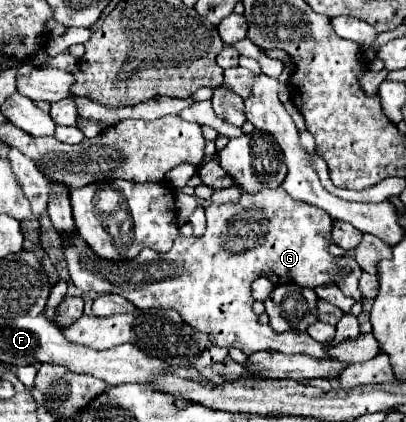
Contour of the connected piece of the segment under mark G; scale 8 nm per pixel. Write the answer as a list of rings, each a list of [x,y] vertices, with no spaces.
[[[281,187],[277,189],[261,189],[257,195],[243,193],[241,203],[227,203],[227,205],[209,205],[207,207],[207,231],[201,239],[195,237],[177,237],[173,249],[169,253],[155,253],[151,249],[143,249],[137,259],[131,261],[105,261],[97,257],[89,245],[75,233],[73,237],[67,237],[63,241],[63,253],[69,263],[69,275],[75,287],[79,287],[83,293],[117,293],[131,301],[137,309],[175,309],[181,315],[181,321],[191,325],[193,329],[207,333],[209,341],[217,347],[237,347],[245,355],[251,355],[255,351],[279,351],[287,355],[303,353],[313,359],[327,359],[327,349],[309,337],[307,333],[275,333],[271,327],[261,325],[257,321],[257,315],[253,313],[253,297],[251,297],[251,283],[255,277],[269,277],[275,285],[293,281],[301,287],[319,287],[329,281],[335,281],[337,277],[347,275],[347,271],[335,267],[337,257],[333,257],[327,251],[327,245],[331,243],[327,239],[327,233],[331,229],[331,217],[321,211],[315,205],[309,205],[305,201],[297,201],[289,197]]]

